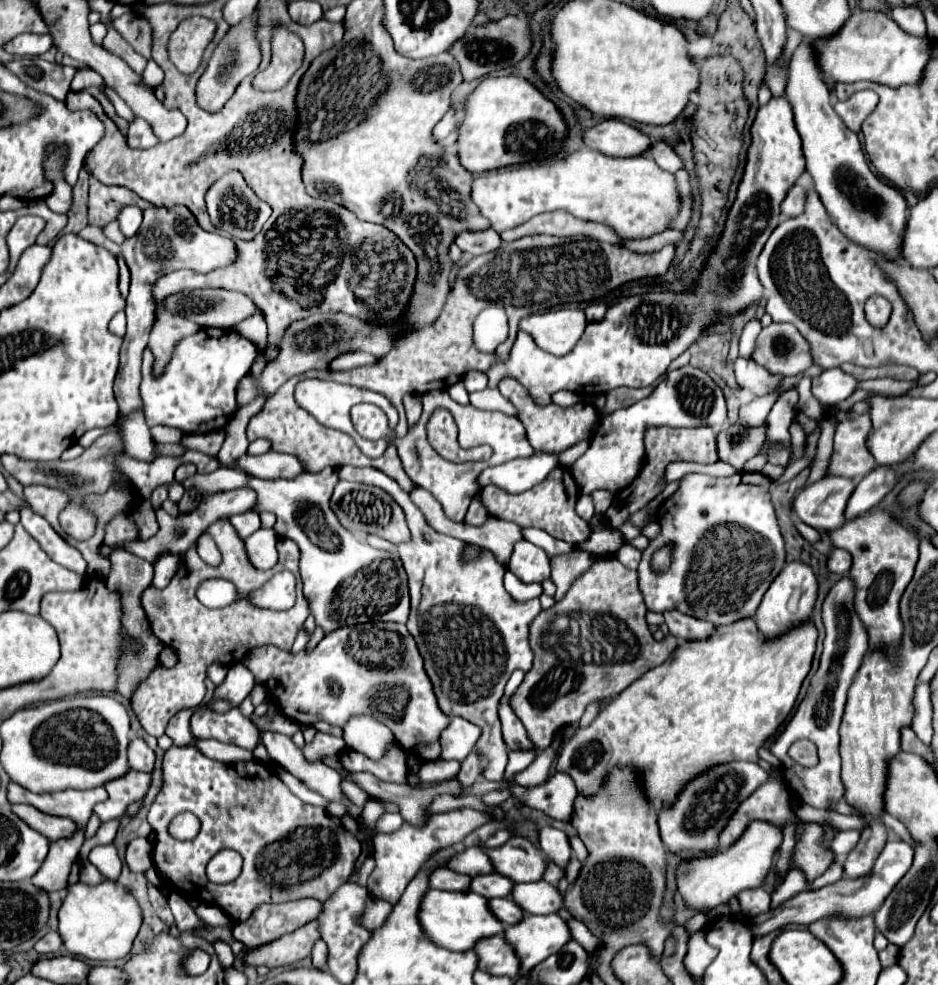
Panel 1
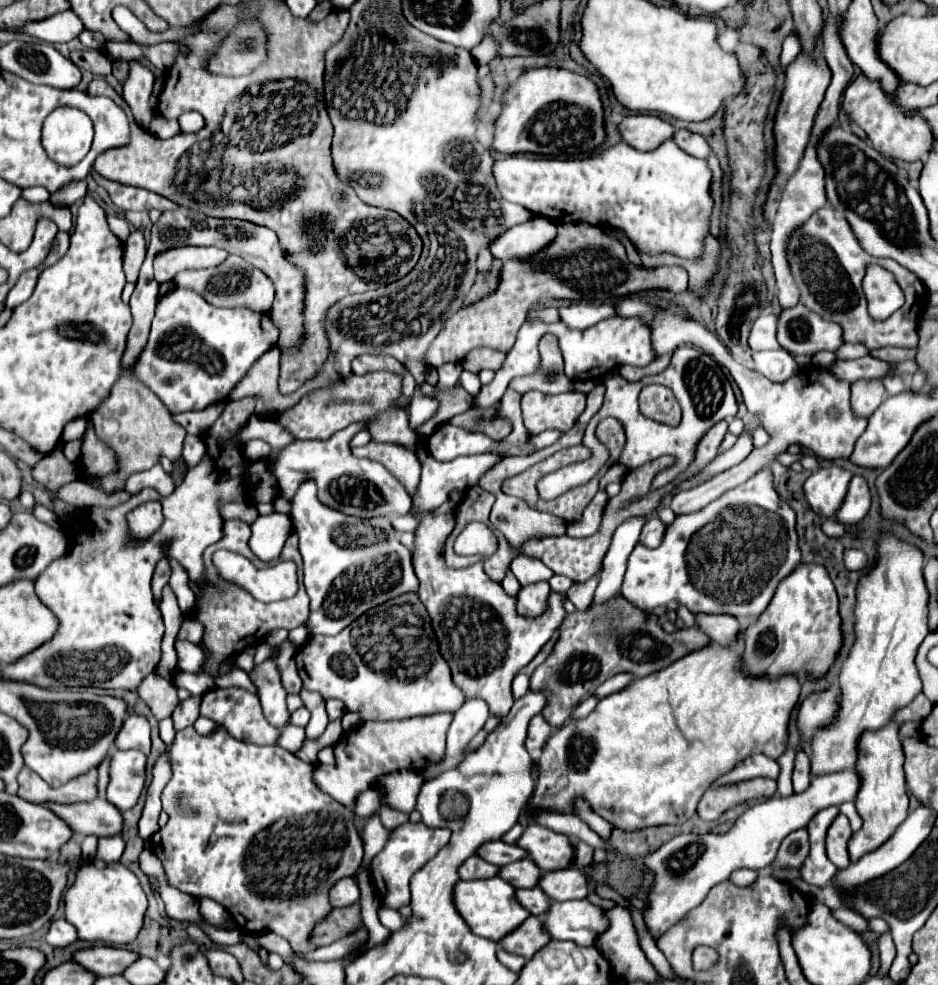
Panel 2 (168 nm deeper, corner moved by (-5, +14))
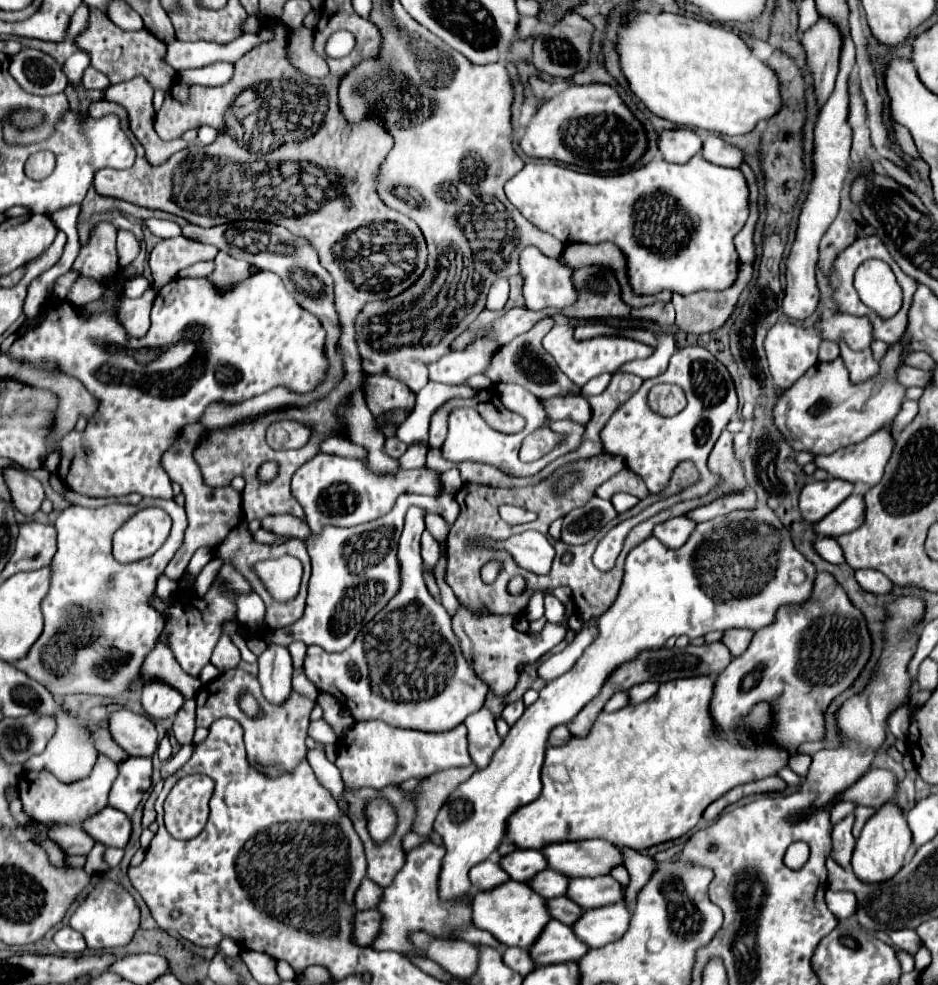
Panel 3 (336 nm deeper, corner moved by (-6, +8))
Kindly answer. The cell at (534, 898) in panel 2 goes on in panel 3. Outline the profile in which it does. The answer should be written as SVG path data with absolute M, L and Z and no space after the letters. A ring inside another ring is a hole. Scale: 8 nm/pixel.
M553 897L553 899L547 899L547 909L549 909L549 915L561 923L575 923L575 919L581 915L581 907L577 907L577 903L571 903L569 899L565 897Z

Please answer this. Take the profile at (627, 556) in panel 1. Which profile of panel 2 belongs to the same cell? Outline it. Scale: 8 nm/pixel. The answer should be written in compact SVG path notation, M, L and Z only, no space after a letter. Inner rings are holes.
M650 515L646 525L642 527L642 535L640 535L640 543L644 543L646 547L658 547L662 543L662 533L666 533L666 523L662 523L658 519L658 515Z

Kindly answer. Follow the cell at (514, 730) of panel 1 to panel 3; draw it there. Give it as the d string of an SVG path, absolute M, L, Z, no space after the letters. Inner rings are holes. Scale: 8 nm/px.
M557 725L555 729L551 729L549 739L547 739L547 745L563 745L563 743L565 743L569 737L571 737L571 733L567 731L567 727Z

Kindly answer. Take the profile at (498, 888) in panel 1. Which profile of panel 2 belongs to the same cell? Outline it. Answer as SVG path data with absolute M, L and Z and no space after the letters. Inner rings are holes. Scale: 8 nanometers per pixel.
M522 859L512 865L506 865L500 869L500 877L504 881L510 881L518 889L532 889L538 885L542 877L542 869L536 869L532 859Z

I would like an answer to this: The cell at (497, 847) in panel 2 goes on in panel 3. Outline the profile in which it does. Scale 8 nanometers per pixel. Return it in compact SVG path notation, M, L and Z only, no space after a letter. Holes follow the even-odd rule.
M517 849L517 851L501 857L499 865L509 873L509 877L513 881L525 883L547 867L547 859L537 849Z

